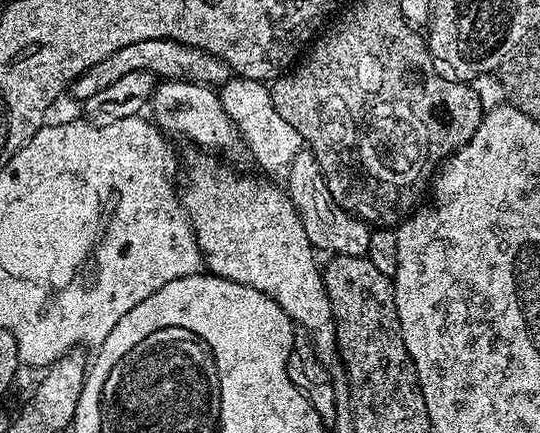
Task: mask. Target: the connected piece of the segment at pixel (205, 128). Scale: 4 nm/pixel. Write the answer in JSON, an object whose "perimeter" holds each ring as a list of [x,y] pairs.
{"perimeter":[[[183,80],[161,81],[152,91],[151,110],[151,121],[159,126],[165,135],[177,134],[178,137],[193,142],[196,148],[217,152],[216,150],[228,150],[236,140],[238,142],[236,125],[220,102],[219,93],[207,84]]]}

